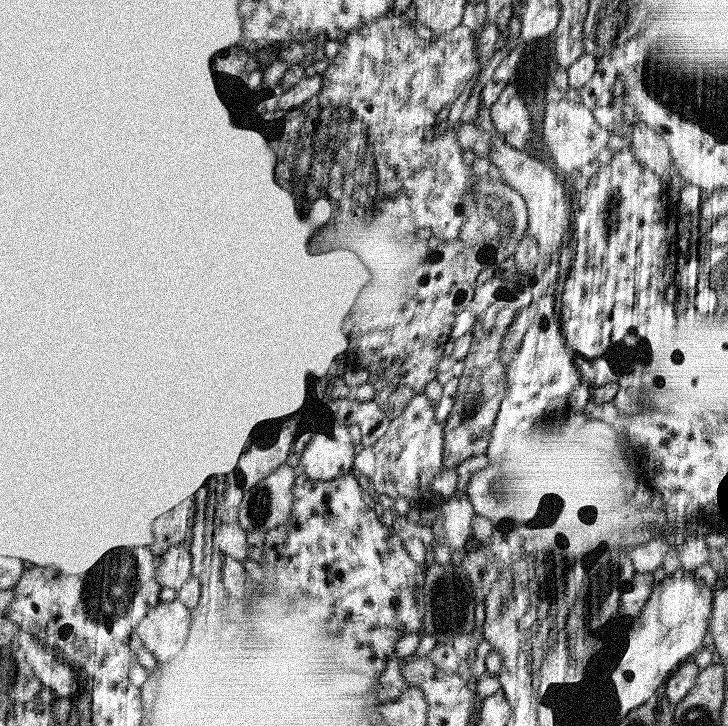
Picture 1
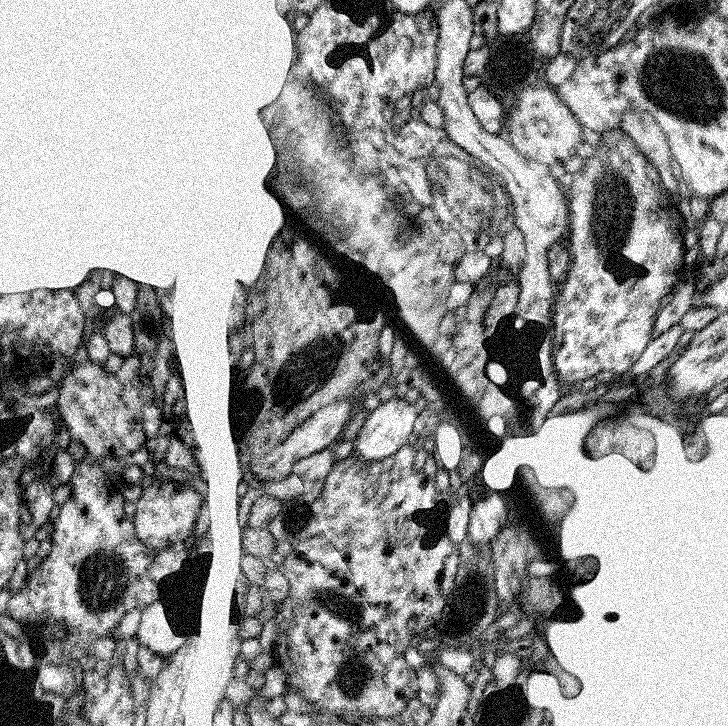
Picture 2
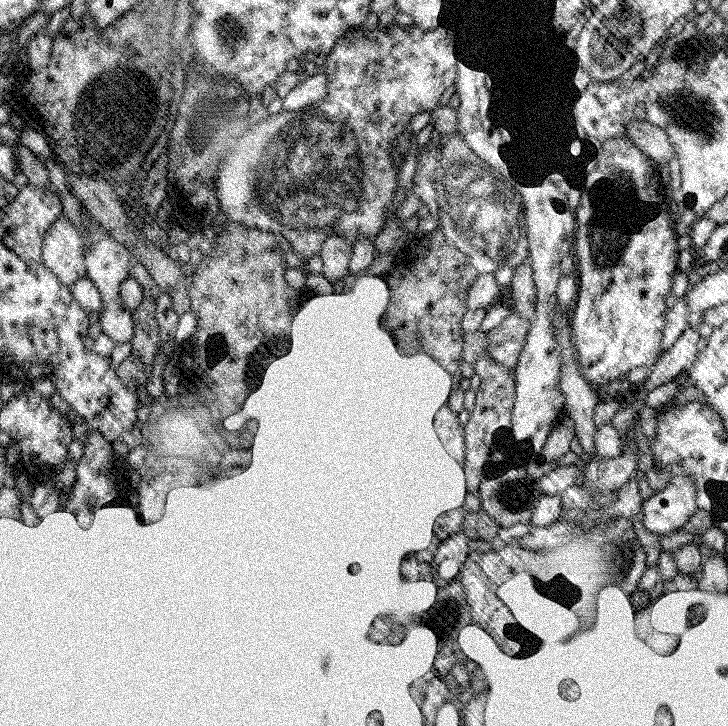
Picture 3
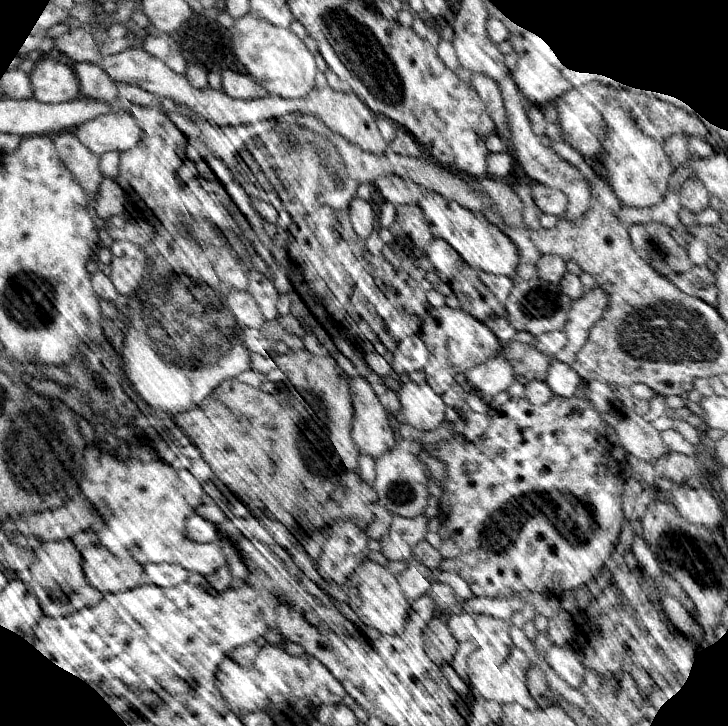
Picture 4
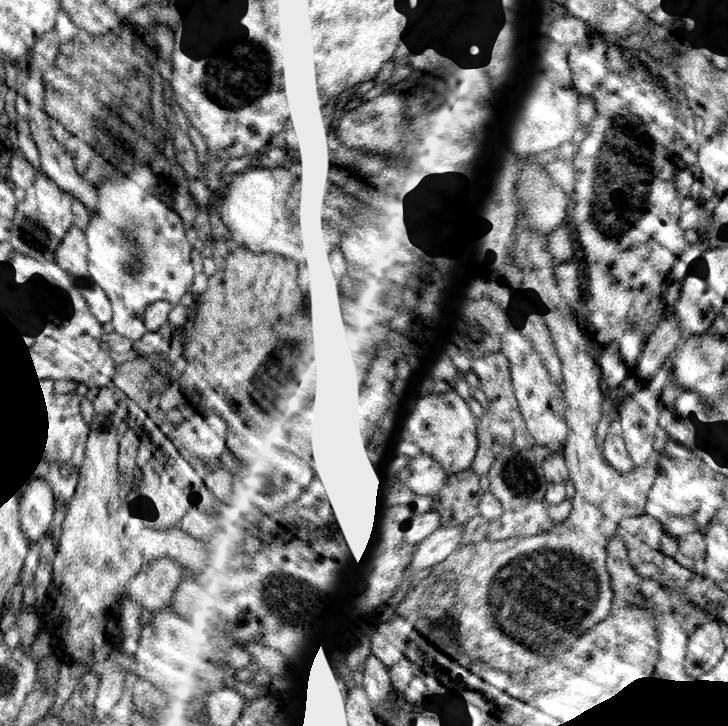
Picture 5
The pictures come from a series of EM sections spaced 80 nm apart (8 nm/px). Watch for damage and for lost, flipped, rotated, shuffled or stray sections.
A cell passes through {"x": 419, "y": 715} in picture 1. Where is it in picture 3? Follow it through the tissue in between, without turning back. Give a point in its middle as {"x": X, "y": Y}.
{"x": 449, "y": 616}

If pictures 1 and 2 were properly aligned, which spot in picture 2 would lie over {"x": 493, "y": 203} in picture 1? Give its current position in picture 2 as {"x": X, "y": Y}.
{"x": 471, "y": 180}

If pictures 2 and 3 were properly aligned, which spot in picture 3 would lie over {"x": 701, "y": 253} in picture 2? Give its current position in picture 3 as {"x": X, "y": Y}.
{"x": 696, "y": 253}

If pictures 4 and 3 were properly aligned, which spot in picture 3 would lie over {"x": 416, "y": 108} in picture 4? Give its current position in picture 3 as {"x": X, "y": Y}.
{"x": 608, "y": 288}

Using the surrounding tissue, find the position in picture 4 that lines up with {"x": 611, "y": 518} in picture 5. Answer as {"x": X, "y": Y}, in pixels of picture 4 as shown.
{"x": 621, "y": 249}

